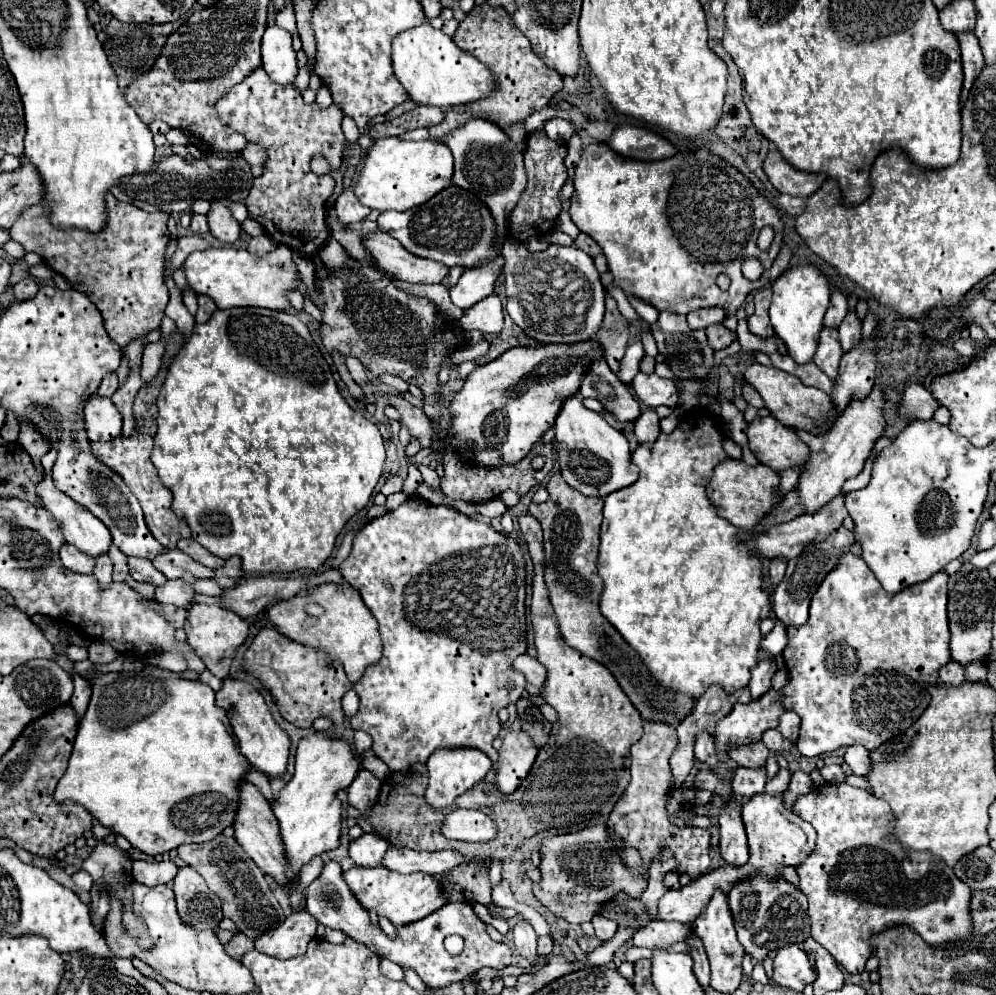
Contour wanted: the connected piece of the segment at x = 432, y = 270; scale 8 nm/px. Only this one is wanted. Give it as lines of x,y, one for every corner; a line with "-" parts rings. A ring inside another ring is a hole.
372,233
370,239
364,241
364,247
374,255
378,267
392,273
400,281
442,283
450,271
444,263
434,263
432,259
418,259
416,255
410,255
410,251
406,251
388,233

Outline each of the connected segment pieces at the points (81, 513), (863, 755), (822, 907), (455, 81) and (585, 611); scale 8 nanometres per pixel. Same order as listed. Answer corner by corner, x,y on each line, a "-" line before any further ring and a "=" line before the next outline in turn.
51,447
49,452
45,454
41,463
46,470
44,481
38,485
38,497
44,501
44,507
54,515
56,521
62,523
62,531
64,531
64,539
68,543
72,543
78,551
90,555
92,559
96,559
96,555
104,555
108,553
110,545
112,545
112,537
110,537
110,531
106,529
106,525
96,517
96,515
90,515
90,511
86,511
80,503
74,503
68,495
64,495
62,491
58,491
54,487
54,482
51,476
51,468
54,465
54,460
57,458
57,451
55,447
=
862,745
848,747
846,753
844,753
844,761
852,767
854,775
868,775
870,769
872,769
870,751
866,747
862,747
=
840,783
840,785
824,785
820,787
816,793
808,793
806,797
800,797
798,803
794,804
793,813
802,817
804,821
809,822
816,833
818,833
818,843
816,843
816,851
810,855
810,859
806,859
806,863
802,863
798,867
798,875
800,875
800,885
802,885
802,893
808,897
808,903
810,903
810,909
808,909
808,915
810,915
810,921
812,921
812,939
816,939
822,947
826,947
830,951
830,955
836,959
838,965
842,965
846,971
850,973
862,973
864,971
864,965
866,961
870,959
874,947
868,947
870,945
870,937
876,935
876,933
882,933
894,925
908,925
912,929
916,929
922,939
928,943
928,945
934,945
934,947
946,947
946,945
952,945
952,943
962,943
962,939
966,941
972,933
972,919
970,919
970,911
968,911
968,903
970,903
970,887
966,887
966,883
962,883
954,871
946,865
946,863
938,863
938,859
934,859
934,855
930,853
920,853
920,851
910,851
910,849
904,849
898,839
894,839
894,815
888,807
886,801
878,799
872,795
872,791
862,791
862,789
856,789
856,787
850,787
846,783
=
426,21
394,37
392,65
398,81
404,85
408,95
420,105
432,105
440,109
452,105
466,105
484,99
496,89
496,77
482,61
458,49
446,33
434,29
=
560,473
548,481
546,489
550,499
546,503
532,503
530,513
540,521
544,531
546,585
550,589
550,601
554,605
562,637
570,647
600,661
612,671
644,721
658,721
676,727
694,709
694,699
666,691
666,687
662,687
650,675
650,669
642,663
640,655
628,647
628,643
618,635
614,625
608,623
598,607
602,595
602,577
598,575
598,543
604,499
584,497
580,491
564,483

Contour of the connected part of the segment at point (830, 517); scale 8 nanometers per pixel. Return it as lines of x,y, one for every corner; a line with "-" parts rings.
838,493
826,507
822,507
822,511
816,511
814,515
800,515
788,523
780,523
780,525
774,525
768,533
764,535
756,535
756,553
760,557
766,557
766,559
774,559
774,557
786,557
786,559
792,559
792,557
798,557
800,551
810,545
810,543
818,543
818,541
824,541
830,533
834,533
844,517
848,515
846,507
844,507
844,497
842,493

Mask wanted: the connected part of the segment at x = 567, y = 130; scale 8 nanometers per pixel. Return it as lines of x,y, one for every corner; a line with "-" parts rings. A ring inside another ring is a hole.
550,119
550,121
546,121
544,131
552,141
558,141
558,143
568,143
572,139
572,135
574,135
574,127
566,119

